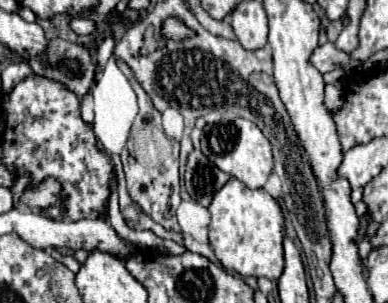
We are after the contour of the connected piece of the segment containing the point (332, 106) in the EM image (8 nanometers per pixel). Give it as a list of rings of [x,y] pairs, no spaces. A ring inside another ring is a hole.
[[[328,84],[328,86],[326,86],[326,108],[334,112],[334,110],[338,110],[340,106],[344,106],[344,92],[338,90],[336,86]]]

